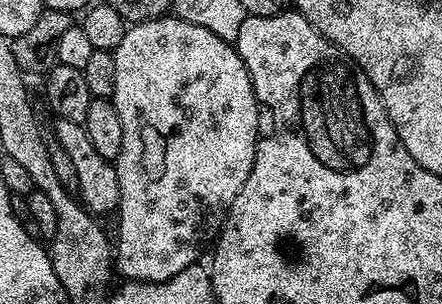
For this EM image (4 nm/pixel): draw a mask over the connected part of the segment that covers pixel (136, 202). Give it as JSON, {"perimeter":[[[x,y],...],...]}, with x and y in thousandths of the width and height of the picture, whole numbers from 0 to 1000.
{"perimeter":[[[364,56],[335,63],[328,76],[303,76],[292,86],[276,122],[276,148],[258,171],[258,306],[251,332],[267,359],[267,398],[276,398],[276,490],[260,523],[267,569],[267,622],[271,625],[271,674],[267,711],[271,737],[258,760],[258,878],[265,895],[281,901],[278,914],[312,931],[364,931],[412,885],[437,875],[452,839],[452,822],[495,776],[516,691],[525,681],[529,648],[557,609],[557,582],[566,582],[566,556],[579,513],[579,464],[593,441],[593,355],[579,336],[579,296],[566,266],[566,240],[548,201],[543,178],[518,132],[475,109],[475,95],[457,95],[457,82],[439,82],[405,56]]]}

